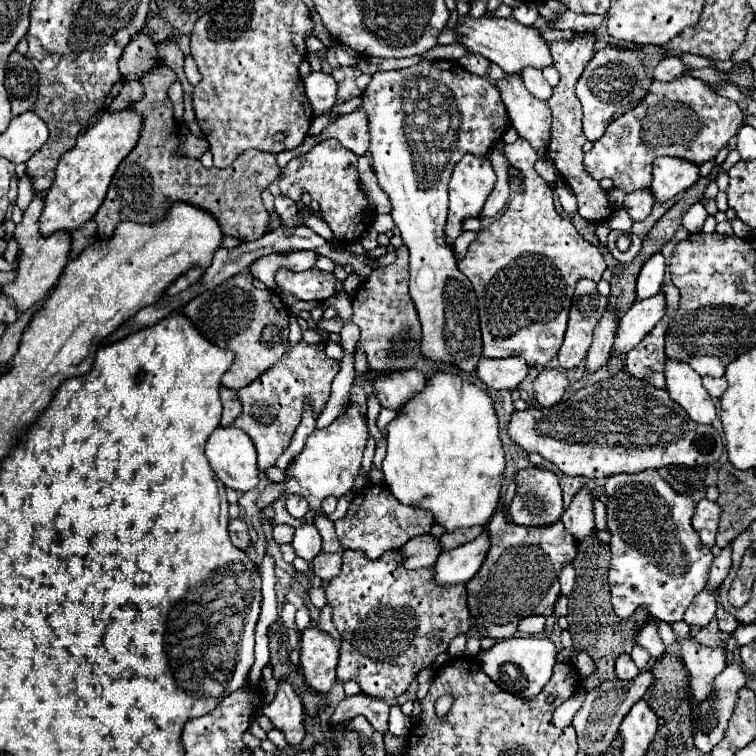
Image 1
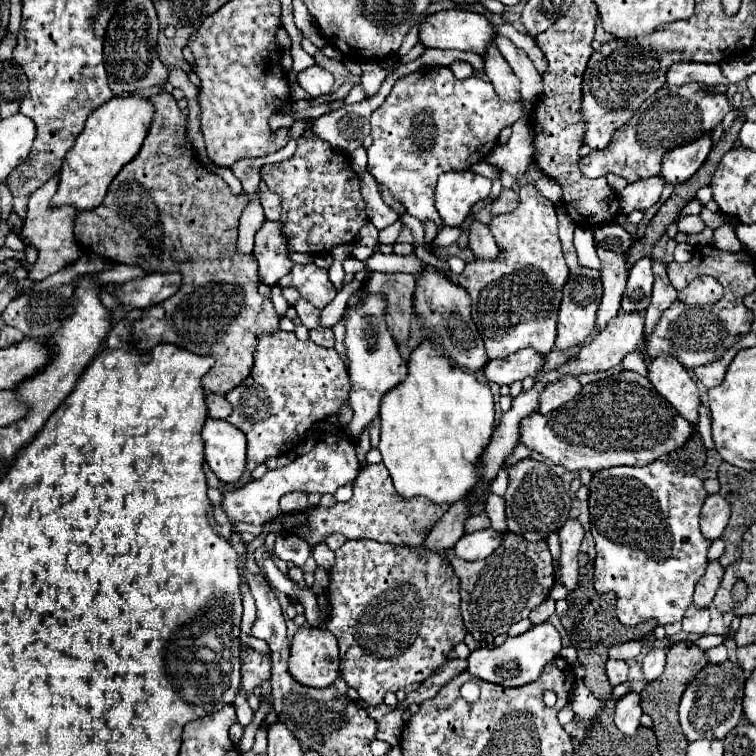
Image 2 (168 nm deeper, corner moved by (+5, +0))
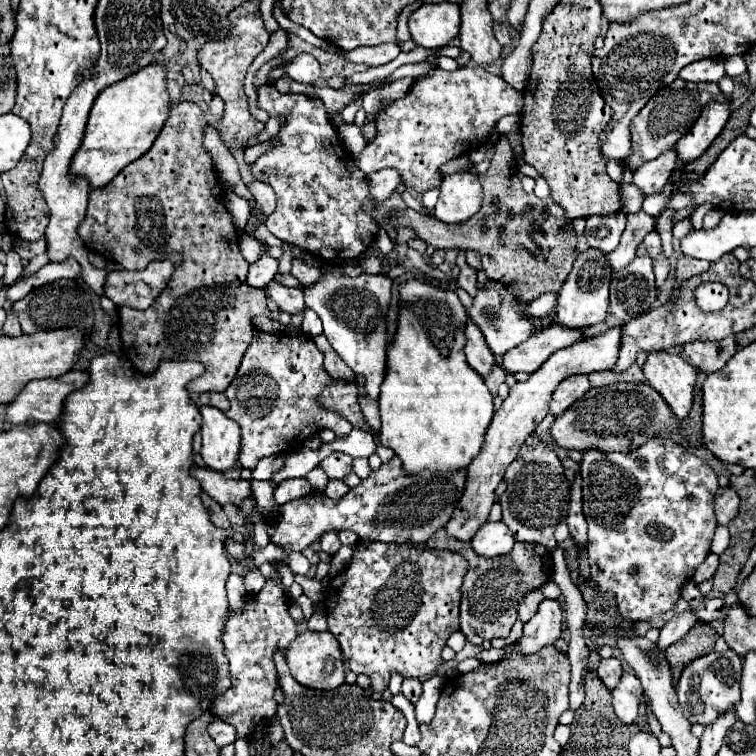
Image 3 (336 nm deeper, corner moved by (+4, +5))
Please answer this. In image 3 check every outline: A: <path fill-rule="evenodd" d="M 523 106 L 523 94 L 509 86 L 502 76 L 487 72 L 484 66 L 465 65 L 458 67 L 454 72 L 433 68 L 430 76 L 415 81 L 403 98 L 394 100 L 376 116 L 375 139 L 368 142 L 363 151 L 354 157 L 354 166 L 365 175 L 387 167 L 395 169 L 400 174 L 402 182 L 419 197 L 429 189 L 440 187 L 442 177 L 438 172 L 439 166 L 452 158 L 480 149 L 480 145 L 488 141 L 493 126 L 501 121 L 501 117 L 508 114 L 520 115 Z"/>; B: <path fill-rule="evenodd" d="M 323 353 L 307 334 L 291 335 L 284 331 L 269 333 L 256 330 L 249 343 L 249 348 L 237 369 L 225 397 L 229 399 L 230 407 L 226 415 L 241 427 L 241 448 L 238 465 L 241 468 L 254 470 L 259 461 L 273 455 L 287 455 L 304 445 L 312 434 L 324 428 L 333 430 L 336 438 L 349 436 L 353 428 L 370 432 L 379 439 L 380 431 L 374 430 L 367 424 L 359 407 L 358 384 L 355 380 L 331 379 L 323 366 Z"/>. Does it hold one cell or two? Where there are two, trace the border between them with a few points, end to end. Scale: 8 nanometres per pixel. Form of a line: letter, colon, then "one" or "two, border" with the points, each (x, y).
A: one
B: two, border (332, 379), (320, 392), (318, 402), (325, 409), (342, 415), (353, 427)

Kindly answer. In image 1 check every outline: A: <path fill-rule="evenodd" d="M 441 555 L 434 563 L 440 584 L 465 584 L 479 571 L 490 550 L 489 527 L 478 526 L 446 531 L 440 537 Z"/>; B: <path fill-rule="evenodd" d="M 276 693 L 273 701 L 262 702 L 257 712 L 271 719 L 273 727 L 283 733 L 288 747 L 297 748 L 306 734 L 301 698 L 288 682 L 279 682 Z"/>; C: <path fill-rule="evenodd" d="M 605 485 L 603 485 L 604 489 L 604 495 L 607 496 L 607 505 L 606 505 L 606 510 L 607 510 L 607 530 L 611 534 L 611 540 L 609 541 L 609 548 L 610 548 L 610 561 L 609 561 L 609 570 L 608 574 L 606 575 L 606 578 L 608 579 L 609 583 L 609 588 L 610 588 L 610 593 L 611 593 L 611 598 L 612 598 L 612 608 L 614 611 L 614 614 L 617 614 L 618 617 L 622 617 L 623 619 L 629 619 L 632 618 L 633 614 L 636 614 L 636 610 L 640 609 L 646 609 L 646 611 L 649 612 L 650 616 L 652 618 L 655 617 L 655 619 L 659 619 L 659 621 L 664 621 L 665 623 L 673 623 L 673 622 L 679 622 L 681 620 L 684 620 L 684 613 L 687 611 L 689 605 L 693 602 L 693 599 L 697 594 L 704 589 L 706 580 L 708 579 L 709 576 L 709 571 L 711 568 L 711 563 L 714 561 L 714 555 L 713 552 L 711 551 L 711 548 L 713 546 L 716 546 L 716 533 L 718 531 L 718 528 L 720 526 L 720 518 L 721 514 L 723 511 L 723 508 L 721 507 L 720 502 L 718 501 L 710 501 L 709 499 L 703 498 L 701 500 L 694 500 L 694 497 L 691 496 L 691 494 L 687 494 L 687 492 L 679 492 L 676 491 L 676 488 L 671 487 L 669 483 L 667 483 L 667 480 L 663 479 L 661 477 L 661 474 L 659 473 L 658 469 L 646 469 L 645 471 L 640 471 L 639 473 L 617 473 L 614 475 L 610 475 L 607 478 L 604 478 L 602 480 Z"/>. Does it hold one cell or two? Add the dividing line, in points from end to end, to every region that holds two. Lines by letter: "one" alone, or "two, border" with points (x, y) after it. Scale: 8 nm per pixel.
A: two, border (487, 527), (469, 542), (442, 551)
B: one
C: two, border (697, 501), (691, 518), (692, 527), (699, 538), (710, 548)

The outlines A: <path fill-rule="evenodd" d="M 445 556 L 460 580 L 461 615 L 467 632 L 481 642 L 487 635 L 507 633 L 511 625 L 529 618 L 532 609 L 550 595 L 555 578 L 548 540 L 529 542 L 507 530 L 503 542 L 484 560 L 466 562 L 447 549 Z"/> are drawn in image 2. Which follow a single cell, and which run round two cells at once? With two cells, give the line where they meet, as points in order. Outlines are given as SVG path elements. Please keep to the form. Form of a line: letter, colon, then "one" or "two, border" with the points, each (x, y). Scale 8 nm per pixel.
A: one

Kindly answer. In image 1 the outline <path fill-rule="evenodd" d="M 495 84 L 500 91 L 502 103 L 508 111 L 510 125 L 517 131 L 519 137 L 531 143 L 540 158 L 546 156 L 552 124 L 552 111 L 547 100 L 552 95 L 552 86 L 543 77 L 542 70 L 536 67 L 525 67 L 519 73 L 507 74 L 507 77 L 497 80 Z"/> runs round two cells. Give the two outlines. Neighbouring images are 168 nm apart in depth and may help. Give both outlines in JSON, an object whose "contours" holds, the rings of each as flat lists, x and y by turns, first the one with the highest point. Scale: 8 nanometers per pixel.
{"contours":[[[525,67,520,72,526,89,540,101,547,102,552,95,552,86,543,77,542,70,536,67]],[[521,72,507,74,495,84,508,111,510,125,519,137,531,143,540,158,546,156,552,124,548,103,540,101,526,89]]]}

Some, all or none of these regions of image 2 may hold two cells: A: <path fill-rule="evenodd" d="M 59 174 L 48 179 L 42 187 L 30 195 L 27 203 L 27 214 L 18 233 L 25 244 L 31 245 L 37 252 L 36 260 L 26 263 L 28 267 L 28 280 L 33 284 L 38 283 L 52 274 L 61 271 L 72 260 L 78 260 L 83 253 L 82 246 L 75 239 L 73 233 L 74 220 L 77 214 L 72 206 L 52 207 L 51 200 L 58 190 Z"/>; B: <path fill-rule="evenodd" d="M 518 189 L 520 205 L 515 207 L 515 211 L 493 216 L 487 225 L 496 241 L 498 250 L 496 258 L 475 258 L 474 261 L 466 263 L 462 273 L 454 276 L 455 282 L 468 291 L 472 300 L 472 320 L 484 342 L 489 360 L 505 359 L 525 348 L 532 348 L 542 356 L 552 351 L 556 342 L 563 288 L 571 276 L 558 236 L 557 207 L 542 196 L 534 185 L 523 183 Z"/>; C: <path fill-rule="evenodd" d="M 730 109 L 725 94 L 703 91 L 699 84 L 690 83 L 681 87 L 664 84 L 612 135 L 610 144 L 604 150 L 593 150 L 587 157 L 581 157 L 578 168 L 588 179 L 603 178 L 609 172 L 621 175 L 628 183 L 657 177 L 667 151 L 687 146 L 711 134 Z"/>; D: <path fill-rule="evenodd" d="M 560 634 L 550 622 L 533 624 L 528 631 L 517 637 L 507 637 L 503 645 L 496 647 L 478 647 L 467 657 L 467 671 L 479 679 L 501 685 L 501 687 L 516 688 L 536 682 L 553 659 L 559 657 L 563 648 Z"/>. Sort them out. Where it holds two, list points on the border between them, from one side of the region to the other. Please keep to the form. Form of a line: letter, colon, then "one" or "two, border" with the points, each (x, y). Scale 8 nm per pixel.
A: one
B: one
C: one
D: one

